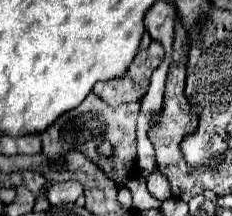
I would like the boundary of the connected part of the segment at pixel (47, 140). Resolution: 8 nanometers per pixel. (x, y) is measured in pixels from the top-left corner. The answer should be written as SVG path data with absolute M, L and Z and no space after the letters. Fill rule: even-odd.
M88 94L86 100L66 112L64 116L60 116L48 130L44 130L40 134L42 138L42 152L52 160L56 162L62 154L66 152L82 152L86 154L94 164L98 164L98 168L102 168L102 172L116 180L118 186L126 186L126 182L132 178L132 164L138 164L138 158L136 158L136 110L140 110L140 102L130 102L130 104L120 104L116 108L104 104L96 94ZM108 140L112 146L116 146L116 152L114 152L114 158L102 158L98 156L96 152L96 146L100 142ZM122 176L128 176L130 178L122 178Z

